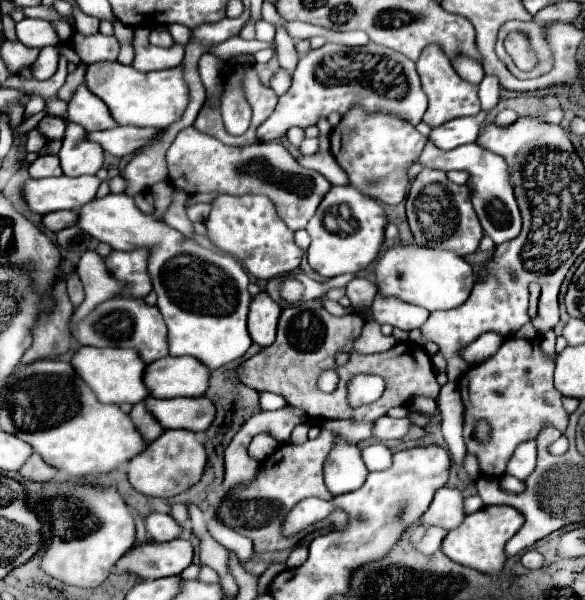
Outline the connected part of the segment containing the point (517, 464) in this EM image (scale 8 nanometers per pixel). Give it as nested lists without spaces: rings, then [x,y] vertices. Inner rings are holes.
[[[529,440],[517,448],[517,452],[507,464],[505,474],[517,477],[519,480],[527,480],[527,476],[535,470],[535,464],[537,464],[535,440]]]

